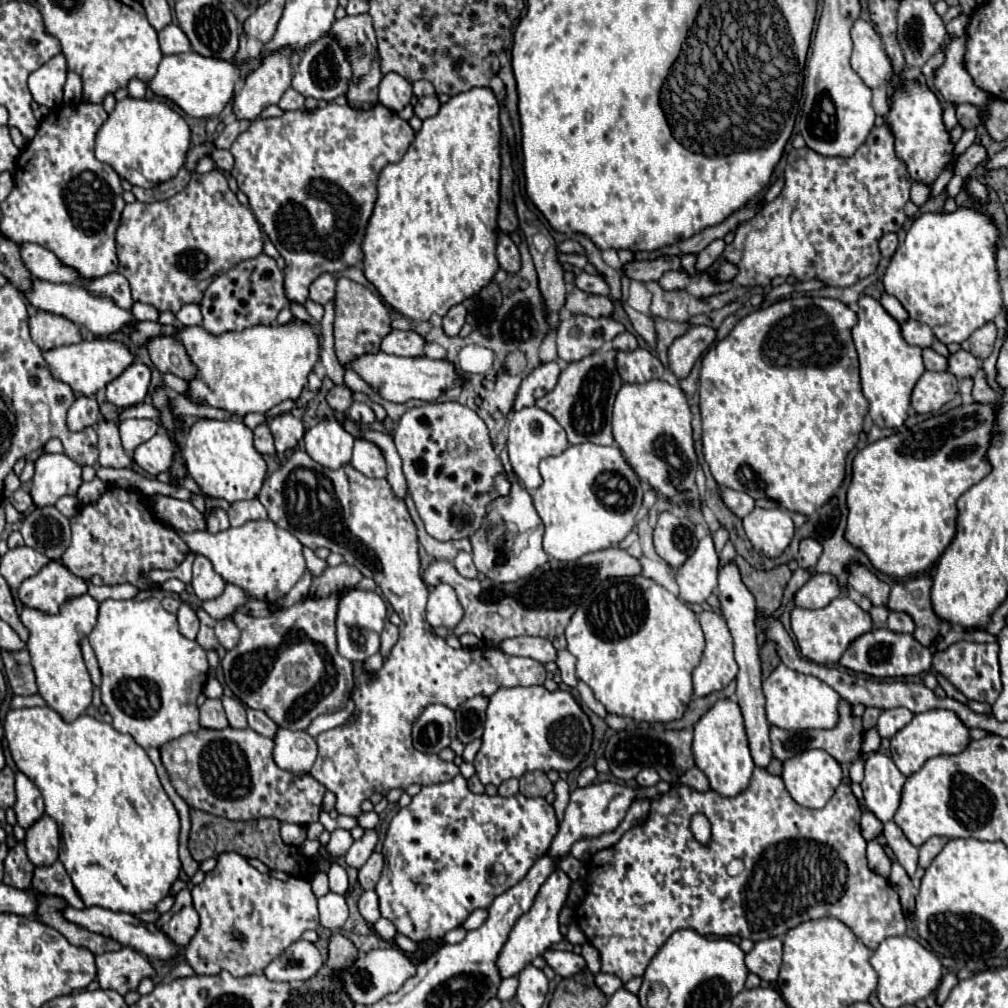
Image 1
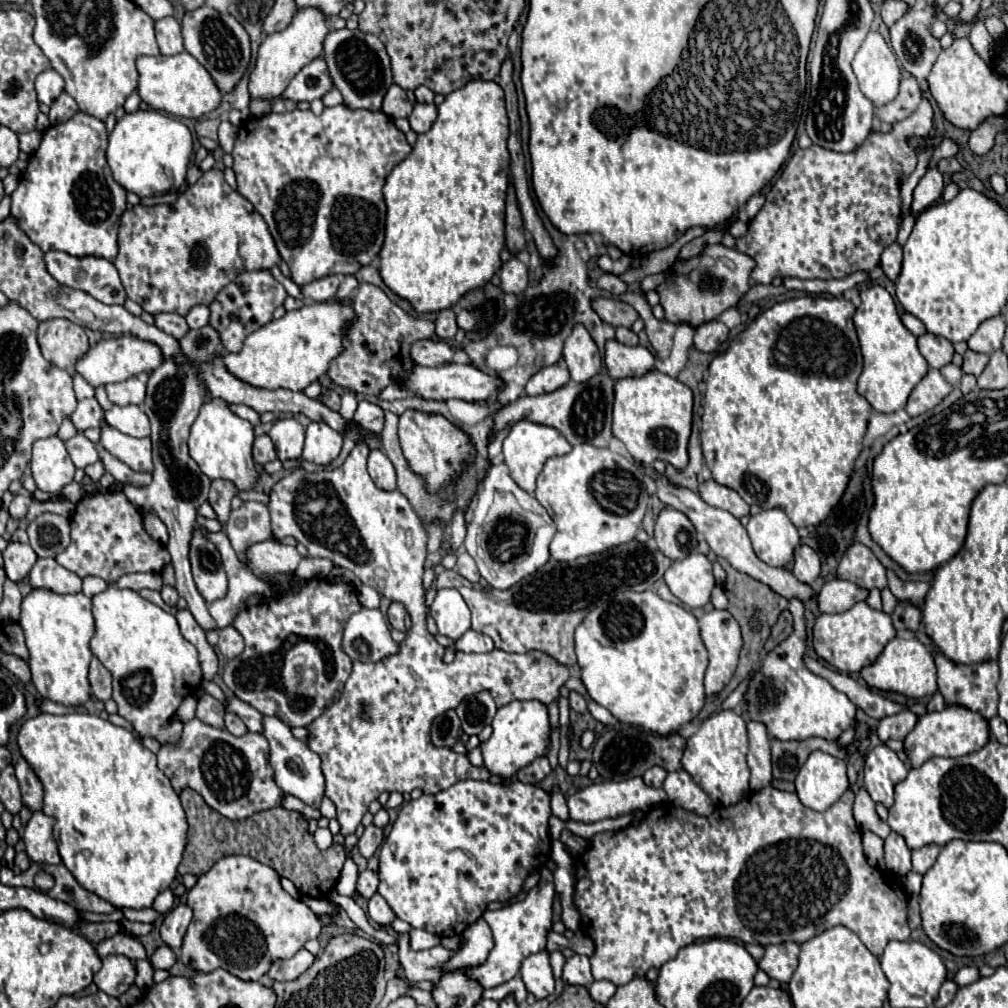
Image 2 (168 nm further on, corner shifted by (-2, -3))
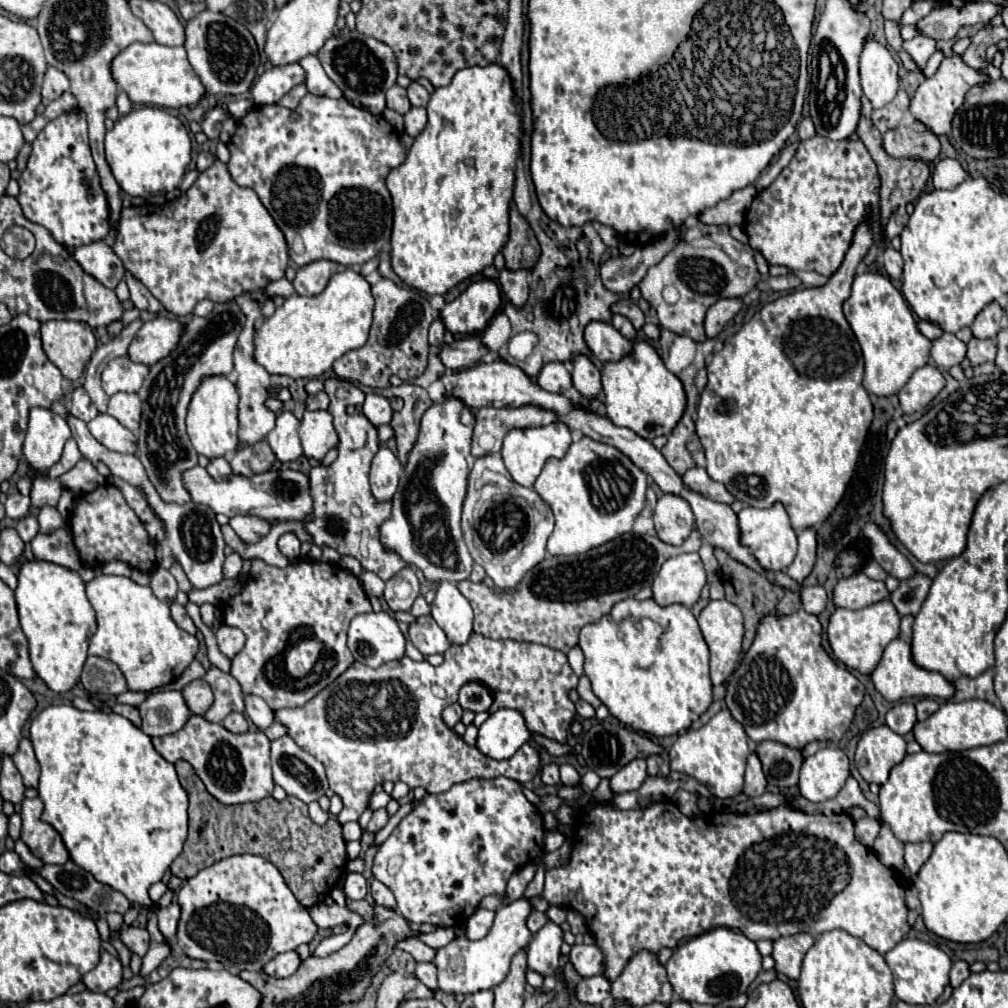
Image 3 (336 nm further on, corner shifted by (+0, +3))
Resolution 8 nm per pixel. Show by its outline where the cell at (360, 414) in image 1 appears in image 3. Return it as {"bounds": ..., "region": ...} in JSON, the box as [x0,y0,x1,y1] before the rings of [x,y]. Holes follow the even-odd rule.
{"bounds":[364,393,394,427],"region":[[[370,393],[370,395],[366,395],[364,413],[366,413],[366,417],[378,427],[378,425],[390,423],[394,411],[392,411],[392,407],[390,407],[390,403],[388,403],[386,397],[376,395],[376,393]]]}

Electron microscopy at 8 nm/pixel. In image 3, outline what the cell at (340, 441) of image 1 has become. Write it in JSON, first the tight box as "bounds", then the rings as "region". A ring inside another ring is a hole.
{"bounds":[300,411,338,459],"region":[[[306,411],[300,421],[300,440],[308,459],[322,459],[338,445],[338,433],[328,411]]]}

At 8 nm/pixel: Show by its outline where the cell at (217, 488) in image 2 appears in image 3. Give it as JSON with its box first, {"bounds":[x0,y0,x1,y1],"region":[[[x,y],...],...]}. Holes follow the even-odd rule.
{"bounds":[206,457,230,479],"region":[[[214,457],[210,459],[206,471],[210,471],[210,475],[214,475],[214,479],[222,479],[222,475],[230,475],[230,463],[226,461],[226,457]]]}

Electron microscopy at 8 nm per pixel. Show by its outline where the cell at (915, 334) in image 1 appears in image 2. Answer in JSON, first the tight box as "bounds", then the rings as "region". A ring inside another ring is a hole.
{"bounds":[918,333,954,369],"region":[[[924,333],[918,337],[918,349],[924,355],[924,359],[928,361],[928,365],[934,369],[940,369],[942,365],[950,363],[952,355],[954,355],[952,343],[944,337],[936,337],[932,333]]]}

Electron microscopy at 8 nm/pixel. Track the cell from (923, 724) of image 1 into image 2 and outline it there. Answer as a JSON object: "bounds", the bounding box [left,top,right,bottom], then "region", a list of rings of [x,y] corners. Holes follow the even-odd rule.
{"bounds":[904,707,988,769],"region":[[[946,707],[938,713],[926,713],[918,717],[916,727],[904,739],[904,753],[908,755],[910,765],[916,769],[932,757],[962,757],[982,749],[988,741],[988,723],[980,713],[974,713],[966,707]]]}

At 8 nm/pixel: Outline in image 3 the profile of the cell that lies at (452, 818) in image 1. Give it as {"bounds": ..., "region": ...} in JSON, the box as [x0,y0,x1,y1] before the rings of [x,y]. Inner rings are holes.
{"bounds":[374,777,544,927],"region":[[[496,777],[496,779],[472,779],[472,781],[466,781],[466,783],[456,783],[450,791],[442,793],[440,797],[436,795],[426,795],[420,805],[408,813],[400,825],[392,831],[392,835],[378,847],[378,853],[374,857],[374,877],[378,881],[382,881],[396,897],[396,903],[398,903],[398,911],[412,923],[432,923],[432,925],[438,925],[438,927],[456,927],[458,923],[466,923],[468,917],[478,909],[478,903],[482,901],[482,897],[486,895],[502,895],[504,889],[506,889],[506,883],[508,879],[512,877],[514,871],[518,871],[520,867],[524,867],[526,863],[538,859],[540,855],[544,853],[544,825],[542,825],[542,815],[540,811],[528,803],[528,799],[522,795],[522,785],[520,783],[514,783],[512,779],[506,779],[506,777]]]}

